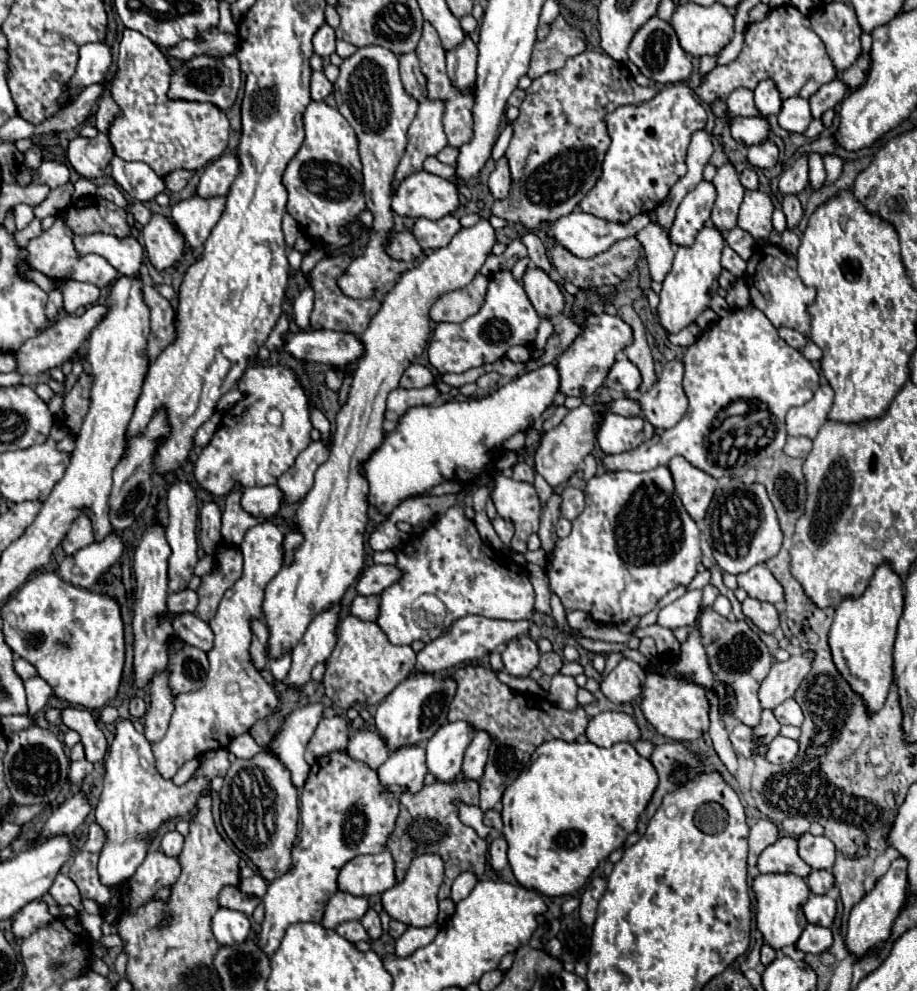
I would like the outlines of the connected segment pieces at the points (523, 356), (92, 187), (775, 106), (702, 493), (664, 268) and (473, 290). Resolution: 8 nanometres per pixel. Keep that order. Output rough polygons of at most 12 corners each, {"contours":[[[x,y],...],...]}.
{"contours":[[[510,347],[506,357],[514,363],[530,359],[530,347]],[[80,177],[72,201],[96,193],[96,183]],[[770,79],[758,83],[754,101],[762,117],[782,107],[780,93]],[[672,457],[676,493],[700,521],[714,497],[716,479],[684,457]],[[650,223],[636,233],[652,279],[662,283],[674,251],[668,235]],[[488,277],[442,295],[432,305],[436,323],[464,323],[482,309]]]}

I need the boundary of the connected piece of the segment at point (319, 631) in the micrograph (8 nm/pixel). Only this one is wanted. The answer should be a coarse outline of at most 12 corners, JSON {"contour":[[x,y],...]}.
{"contour":[[342,605],[318,613],[292,651],[288,685],[310,681],[336,647]]}

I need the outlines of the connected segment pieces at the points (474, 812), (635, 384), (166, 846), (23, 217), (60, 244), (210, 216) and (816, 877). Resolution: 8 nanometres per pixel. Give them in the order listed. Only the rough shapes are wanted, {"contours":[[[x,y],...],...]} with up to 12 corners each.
{"contours":[[[458,803],[462,823],[470,825],[480,837],[492,829],[482,823],[480,807]],[[624,353],[616,357],[606,387],[618,393],[638,391],[642,377]],[[174,829],[162,837],[160,849],[178,857],[184,837]],[[16,205],[16,229],[22,231],[34,219],[34,207]],[[64,213],[28,247],[28,261],[50,279],[98,289],[118,271],[100,255],[78,255]],[[224,195],[184,199],[170,219],[196,249],[226,207]],[[812,871],[812,893],[826,895],[836,885],[830,871]]]}

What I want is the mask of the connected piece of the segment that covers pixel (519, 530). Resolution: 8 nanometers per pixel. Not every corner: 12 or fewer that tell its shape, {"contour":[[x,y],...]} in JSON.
{"contour":[[494,471],[492,501],[516,535],[514,561],[526,565],[526,539],[542,511],[532,483]]}

